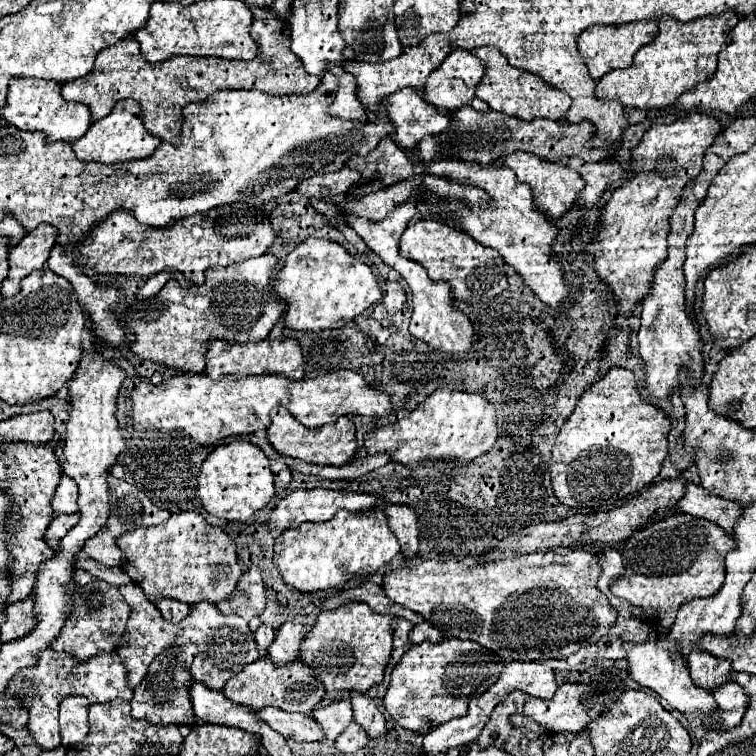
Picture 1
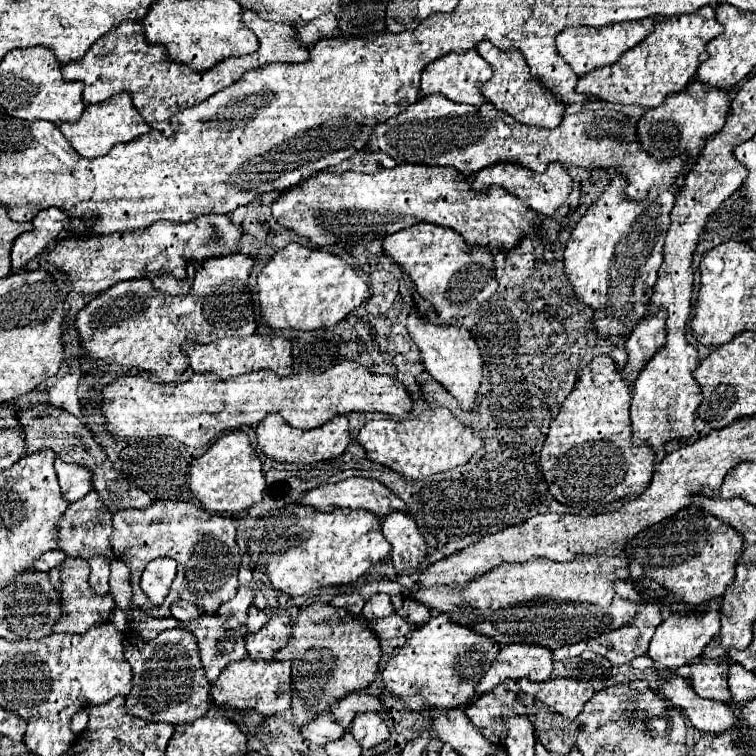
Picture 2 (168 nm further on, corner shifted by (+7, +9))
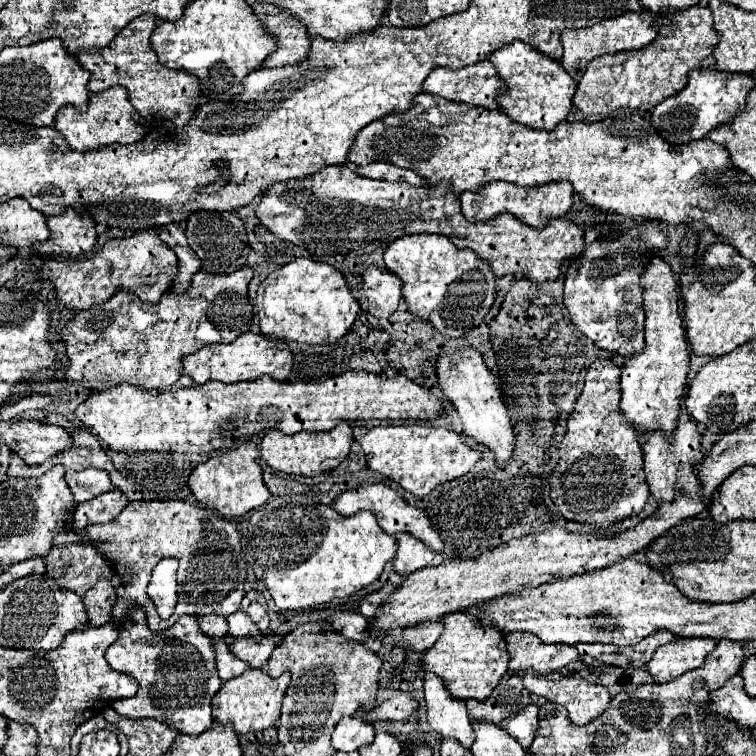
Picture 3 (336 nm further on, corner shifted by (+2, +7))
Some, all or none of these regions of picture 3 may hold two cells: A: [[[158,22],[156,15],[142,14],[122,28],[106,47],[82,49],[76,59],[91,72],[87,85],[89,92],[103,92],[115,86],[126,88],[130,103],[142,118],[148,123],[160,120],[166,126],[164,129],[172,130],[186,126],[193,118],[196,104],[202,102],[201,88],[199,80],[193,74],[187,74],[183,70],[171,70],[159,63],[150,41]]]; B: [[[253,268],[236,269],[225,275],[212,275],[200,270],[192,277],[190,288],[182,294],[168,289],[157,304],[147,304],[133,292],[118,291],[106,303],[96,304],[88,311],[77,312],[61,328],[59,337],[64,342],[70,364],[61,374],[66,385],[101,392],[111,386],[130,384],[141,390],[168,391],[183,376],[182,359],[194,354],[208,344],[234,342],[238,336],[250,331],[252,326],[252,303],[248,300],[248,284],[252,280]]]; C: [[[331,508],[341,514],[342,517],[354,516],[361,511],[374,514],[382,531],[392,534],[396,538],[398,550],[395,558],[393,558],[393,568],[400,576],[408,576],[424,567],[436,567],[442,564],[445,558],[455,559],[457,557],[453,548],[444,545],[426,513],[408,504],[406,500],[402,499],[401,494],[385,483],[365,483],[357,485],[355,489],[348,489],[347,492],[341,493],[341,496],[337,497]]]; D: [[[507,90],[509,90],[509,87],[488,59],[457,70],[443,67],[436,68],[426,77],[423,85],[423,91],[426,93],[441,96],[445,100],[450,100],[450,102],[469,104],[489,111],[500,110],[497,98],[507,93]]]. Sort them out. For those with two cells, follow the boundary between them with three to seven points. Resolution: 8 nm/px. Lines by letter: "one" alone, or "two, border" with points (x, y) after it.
A: one
B: one
C: two, border (394, 535), (400, 532), (407, 532), (419, 539), (430, 549), (446, 557)
D: one

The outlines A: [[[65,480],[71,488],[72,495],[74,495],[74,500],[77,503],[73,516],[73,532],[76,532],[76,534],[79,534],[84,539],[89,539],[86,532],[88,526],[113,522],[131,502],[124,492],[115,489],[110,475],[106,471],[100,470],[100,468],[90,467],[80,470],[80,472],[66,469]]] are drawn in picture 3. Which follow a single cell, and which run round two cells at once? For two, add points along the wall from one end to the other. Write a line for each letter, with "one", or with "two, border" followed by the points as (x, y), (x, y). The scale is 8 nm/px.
A: two, border (114, 489), (112, 488), (77, 503)

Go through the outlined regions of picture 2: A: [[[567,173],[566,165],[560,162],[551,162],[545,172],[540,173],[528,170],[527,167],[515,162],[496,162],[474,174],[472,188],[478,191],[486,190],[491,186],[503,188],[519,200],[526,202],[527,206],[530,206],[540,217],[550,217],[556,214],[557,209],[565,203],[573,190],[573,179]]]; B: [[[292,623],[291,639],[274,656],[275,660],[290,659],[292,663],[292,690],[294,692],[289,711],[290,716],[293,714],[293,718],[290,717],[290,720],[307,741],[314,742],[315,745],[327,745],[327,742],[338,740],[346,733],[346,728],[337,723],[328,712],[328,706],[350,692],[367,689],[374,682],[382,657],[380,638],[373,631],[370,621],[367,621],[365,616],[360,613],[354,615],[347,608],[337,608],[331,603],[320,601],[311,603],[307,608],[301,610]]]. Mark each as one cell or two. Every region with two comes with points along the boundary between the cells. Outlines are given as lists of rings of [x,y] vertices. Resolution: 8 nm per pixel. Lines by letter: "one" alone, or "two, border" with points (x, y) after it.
A: one
B: two, border (327, 711), (325, 710), (315, 715), (307, 723), (297, 728)

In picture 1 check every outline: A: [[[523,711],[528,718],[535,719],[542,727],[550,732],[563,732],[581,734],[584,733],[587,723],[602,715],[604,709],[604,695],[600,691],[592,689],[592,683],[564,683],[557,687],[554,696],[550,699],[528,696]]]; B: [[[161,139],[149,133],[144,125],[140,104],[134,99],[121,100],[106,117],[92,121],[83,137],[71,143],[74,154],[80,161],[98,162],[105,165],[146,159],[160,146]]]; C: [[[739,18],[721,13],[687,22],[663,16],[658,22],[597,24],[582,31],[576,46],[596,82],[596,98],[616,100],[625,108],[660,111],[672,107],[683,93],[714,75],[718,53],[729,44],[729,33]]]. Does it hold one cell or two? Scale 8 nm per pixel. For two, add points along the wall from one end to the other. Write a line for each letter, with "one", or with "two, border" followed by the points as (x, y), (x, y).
A: one
B: one
C: two, border (657, 22), (657, 33), (635, 53), (629, 66), (626, 68), (613, 68), (596, 82)

